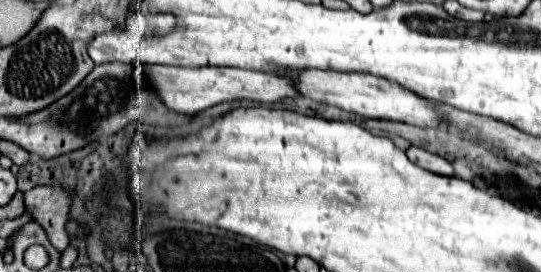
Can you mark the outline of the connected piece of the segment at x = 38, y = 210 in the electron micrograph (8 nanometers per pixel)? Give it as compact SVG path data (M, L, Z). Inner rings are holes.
M38 185L38 187L24 193L24 201L26 201L26 211L30 211L34 221L38 221L46 229L46 235L52 241L52 245L58 251L64 251L70 243L70 237L64 231L64 223L68 221L68 213L70 213L70 205L72 205L72 193L60 185Z

